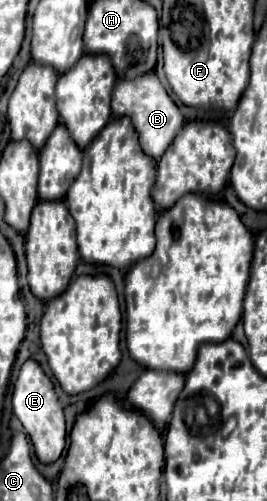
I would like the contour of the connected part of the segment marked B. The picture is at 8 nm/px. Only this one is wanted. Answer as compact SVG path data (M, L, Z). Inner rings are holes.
M149 72L149 74L141 76L141 78L137 78L137 80L119 80L115 84L115 90L113 90L111 108L113 108L115 118L121 118L121 116L131 118L131 124L133 124L135 132L139 134L141 150L147 156L151 156L153 160L159 160L163 156L165 148L173 142L173 138L177 136L177 132L185 124L179 108L169 98L169 94L161 86L161 82L155 76L155 72Z

